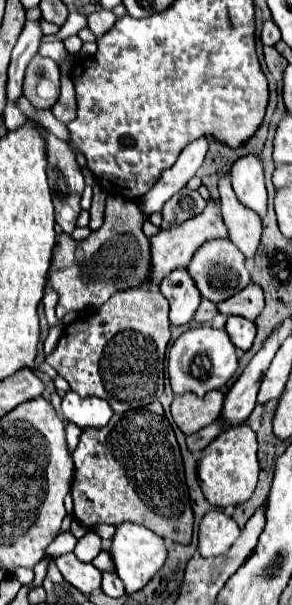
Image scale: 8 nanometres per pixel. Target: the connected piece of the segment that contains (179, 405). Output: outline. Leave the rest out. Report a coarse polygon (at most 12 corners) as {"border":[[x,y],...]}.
{"border":[[221,391],[185,393],[171,403],[173,421],[191,435],[219,419]]}

